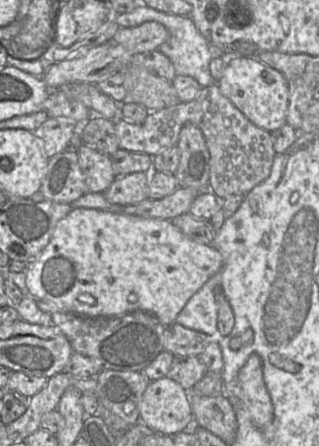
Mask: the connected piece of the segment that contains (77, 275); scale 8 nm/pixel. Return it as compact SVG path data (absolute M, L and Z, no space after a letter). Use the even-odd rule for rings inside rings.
M73 208L56 225L51 239L41 253L30 262L26 262L26 285L35 300L53 303L59 311L82 316L98 317L113 316L141 310L155 315L165 327L175 322L176 317L188 300L216 273L223 265L221 253L213 246L196 242L182 233L171 220L145 218L132 214L110 212L93 208Z

